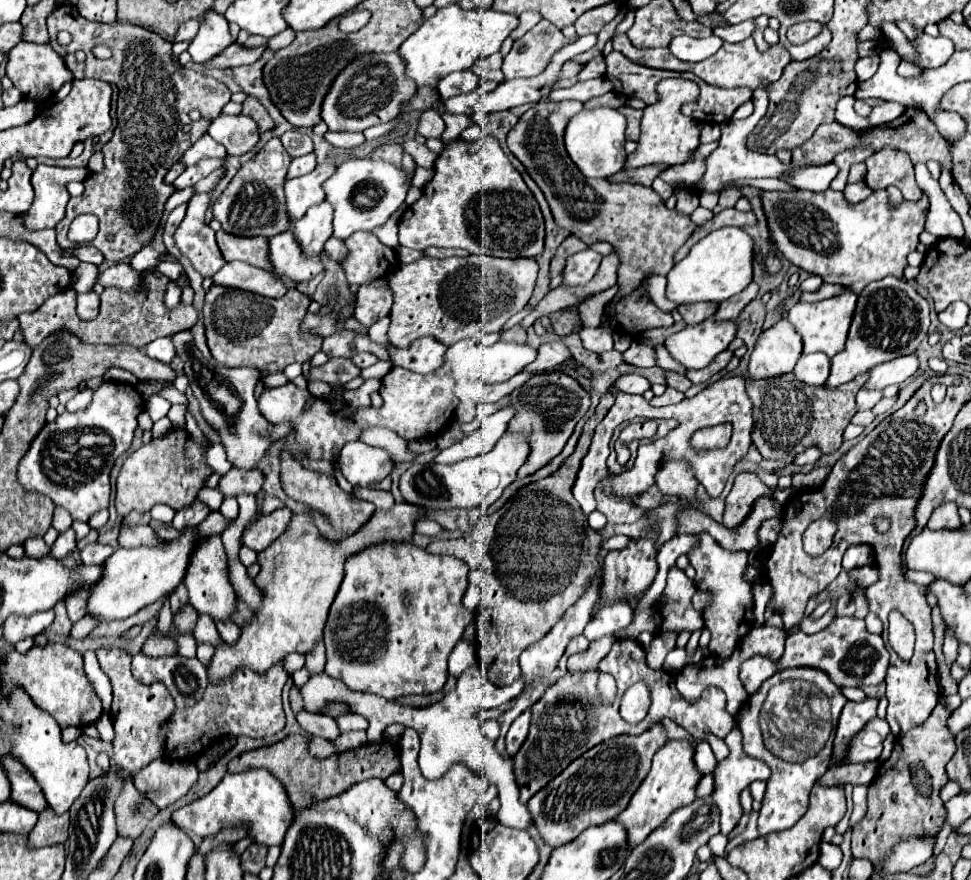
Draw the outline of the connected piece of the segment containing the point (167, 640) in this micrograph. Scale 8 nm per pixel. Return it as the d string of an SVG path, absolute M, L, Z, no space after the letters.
M154 628L154 632L142 646L142 652L148 656L172 656L176 654L176 650L178 650L176 640L172 636L160 636L158 628Z

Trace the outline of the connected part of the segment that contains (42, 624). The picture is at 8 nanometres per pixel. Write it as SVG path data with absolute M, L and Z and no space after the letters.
M48 610L48 612L38 612L34 616L10 616L6 618L6 622L2 624L4 628L4 640L8 644L16 644L24 638L32 638L36 634L40 634L42 630L46 630L54 620L54 612Z

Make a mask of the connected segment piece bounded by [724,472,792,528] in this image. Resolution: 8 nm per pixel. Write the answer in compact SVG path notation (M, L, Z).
M738 474L730 494L726 496L726 510L724 510L724 524L728 528L738 526L750 512L754 500L758 496L772 496L780 504L786 504L792 496L792 488L786 490L770 490L766 488L756 474Z

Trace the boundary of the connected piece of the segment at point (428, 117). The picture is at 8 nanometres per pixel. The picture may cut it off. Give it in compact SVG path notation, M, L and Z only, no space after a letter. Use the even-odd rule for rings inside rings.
M426 110L426 112L422 112L422 116L420 116L420 120L418 120L418 132L420 132L420 134L425 134L426 139L439 139L445 131L444 128L446 128L446 126L444 126L444 120L438 116L438 112L434 112L434 110Z

